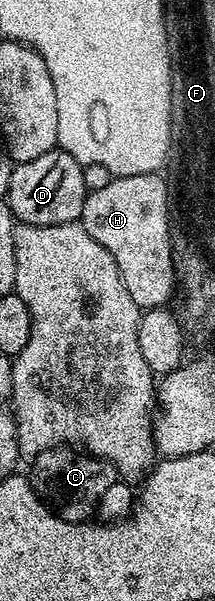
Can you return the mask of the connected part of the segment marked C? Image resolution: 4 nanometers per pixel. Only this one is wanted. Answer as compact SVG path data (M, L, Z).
M73 437L72 445L74 446L74 451L70 447L58 447L62 445L47 445L41 448L33 456L34 468L28 471L28 478L33 483L34 489L39 496L48 497L53 510L57 511L66 523L85 523L95 514L101 495L114 483L110 480L110 475L117 478L120 475L126 475L126 472L122 471L122 468L110 456L103 456L101 451L91 449L89 447L90 443L87 443L82 438Z

